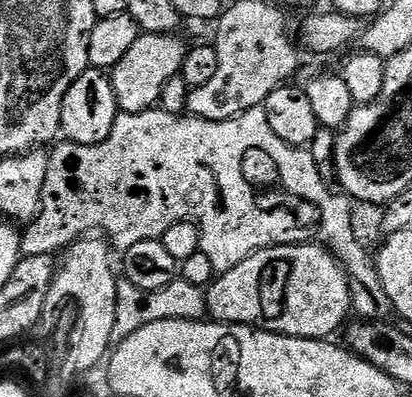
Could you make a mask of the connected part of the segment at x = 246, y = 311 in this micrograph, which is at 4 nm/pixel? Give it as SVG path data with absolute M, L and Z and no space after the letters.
M299 242L296 246L267 246L264 250L254 251L250 257L242 260L242 264L219 275L207 287L206 314L211 321L227 322L230 326L250 326L291 338L328 340L336 329L339 331L349 321L352 290L348 282L349 275L327 246L315 242Z

